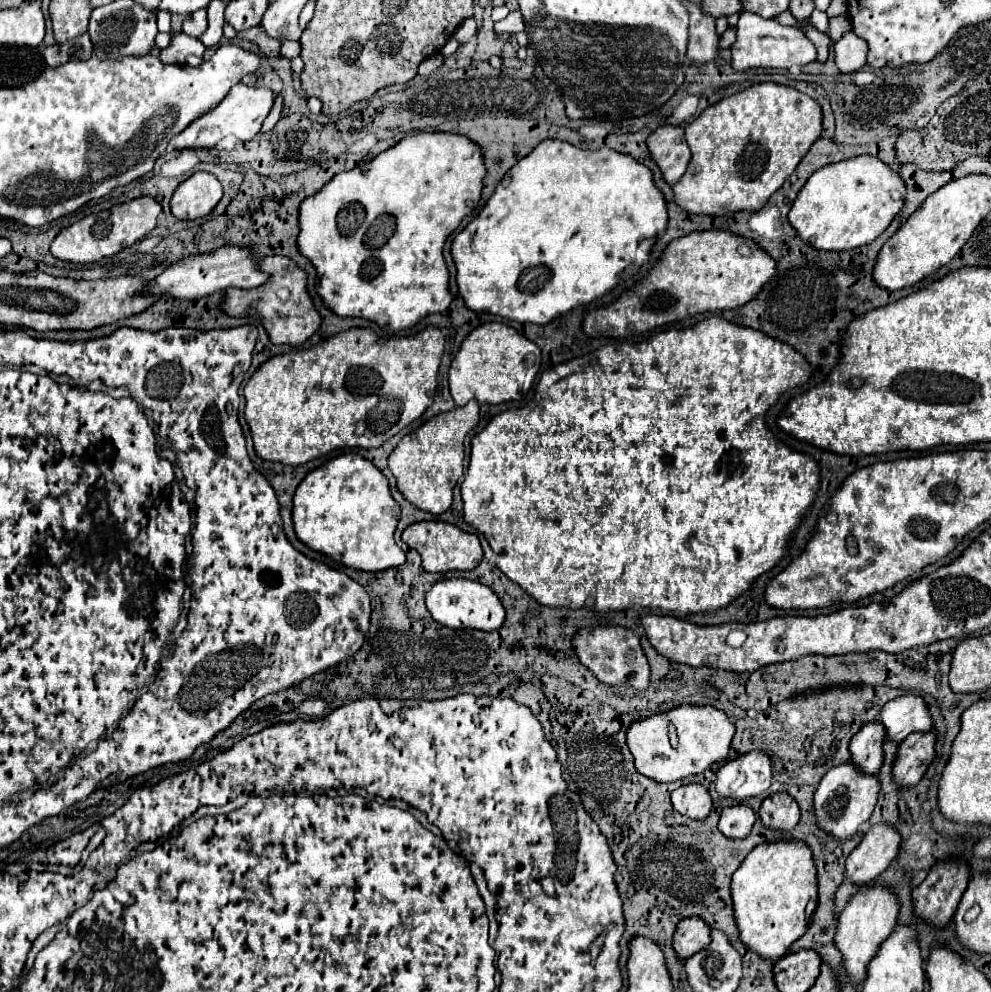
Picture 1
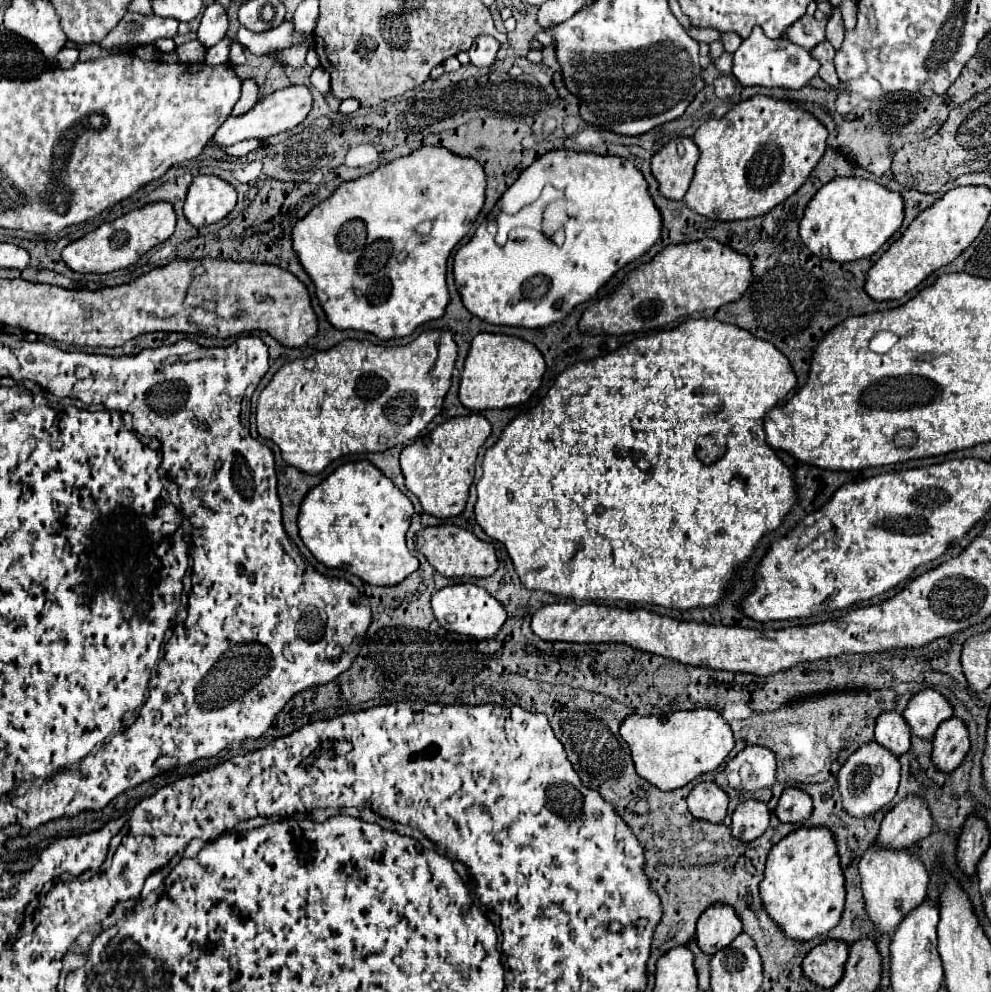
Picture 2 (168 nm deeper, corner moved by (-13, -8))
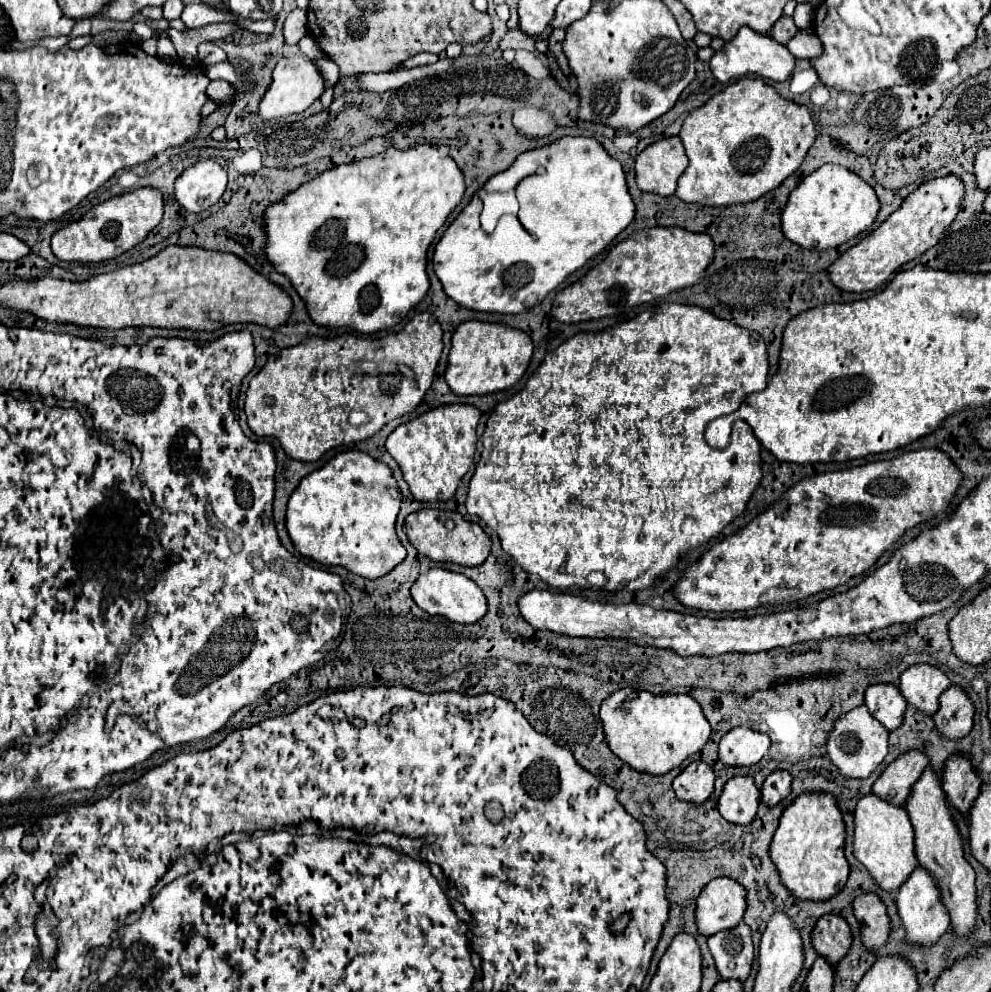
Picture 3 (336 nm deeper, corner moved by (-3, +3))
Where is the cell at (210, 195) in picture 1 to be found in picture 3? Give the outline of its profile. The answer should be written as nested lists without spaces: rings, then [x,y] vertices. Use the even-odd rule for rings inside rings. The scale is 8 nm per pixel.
[[[214,159],[198,161],[188,167],[174,185],[176,201],[190,213],[200,213],[222,197],[226,189],[226,171]]]

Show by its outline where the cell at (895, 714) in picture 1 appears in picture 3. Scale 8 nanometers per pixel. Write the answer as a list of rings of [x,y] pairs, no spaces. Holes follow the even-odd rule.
[[[920,663],[910,665],[900,673],[900,691],[906,697],[906,701],[914,707],[920,707],[920,711],[928,711],[932,715],[938,709],[938,699],[948,689],[950,681],[944,671],[938,667]]]

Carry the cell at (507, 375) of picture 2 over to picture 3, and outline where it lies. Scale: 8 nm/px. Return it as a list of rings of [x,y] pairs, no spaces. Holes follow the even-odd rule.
[[[466,321],[458,325],[452,335],[444,379],[458,395],[488,395],[500,389],[510,389],[526,373],[530,357],[532,341],[524,331],[498,323]]]

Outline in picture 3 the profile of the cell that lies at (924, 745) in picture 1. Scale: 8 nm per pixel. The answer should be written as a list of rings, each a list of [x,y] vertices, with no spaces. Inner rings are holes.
[[[950,685],[940,697],[940,709],[934,713],[936,727],[950,739],[960,739],[970,733],[974,725],[974,703],[962,687]]]

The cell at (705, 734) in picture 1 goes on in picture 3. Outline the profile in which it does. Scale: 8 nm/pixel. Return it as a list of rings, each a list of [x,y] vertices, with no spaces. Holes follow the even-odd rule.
[[[620,689],[600,705],[600,721],[612,753],[632,769],[650,775],[664,775],[678,767],[686,757],[700,751],[712,733],[700,705],[686,693],[652,695],[648,691]]]

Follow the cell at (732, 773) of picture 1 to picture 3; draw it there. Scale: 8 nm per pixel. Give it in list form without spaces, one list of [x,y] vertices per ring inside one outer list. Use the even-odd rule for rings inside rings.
[[[734,727],[720,739],[720,759],[726,765],[754,765],[768,753],[768,749],[770,737],[748,727]]]

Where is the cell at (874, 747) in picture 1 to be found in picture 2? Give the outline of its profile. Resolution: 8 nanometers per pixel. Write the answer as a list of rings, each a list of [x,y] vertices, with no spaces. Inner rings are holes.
[[[880,714],[876,720],[874,740],[894,756],[902,756],[910,746],[910,728],[900,714]]]

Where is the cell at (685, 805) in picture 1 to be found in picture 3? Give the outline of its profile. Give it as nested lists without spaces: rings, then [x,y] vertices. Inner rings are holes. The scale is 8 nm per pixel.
[[[694,761],[682,769],[682,773],[672,781],[674,793],[688,803],[704,803],[714,791],[714,771],[704,761]]]

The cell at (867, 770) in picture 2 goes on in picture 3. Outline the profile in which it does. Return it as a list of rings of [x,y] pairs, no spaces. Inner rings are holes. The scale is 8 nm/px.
[[[866,705],[854,707],[836,719],[832,731],[826,737],[826,753],[844,777],[866,779],[888,753],[888,729],[870,715]]]

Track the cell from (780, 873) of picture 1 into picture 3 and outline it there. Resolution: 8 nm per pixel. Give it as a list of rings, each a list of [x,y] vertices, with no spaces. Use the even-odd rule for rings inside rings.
[[[804,791],[784,809],[770,845],[770,857],[784,885],[798,899],[830,899],[844,887],[850,875],[844,841],[846,825],[836,797],[824,791]]]

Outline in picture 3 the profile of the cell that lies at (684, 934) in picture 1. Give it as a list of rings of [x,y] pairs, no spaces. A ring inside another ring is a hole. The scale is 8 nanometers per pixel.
[[[718,877],[710,881],[696,907],[698,931],[706,937],[722,929],[732,929],[742,921],[746,911],[746,889],[732,877]]]

